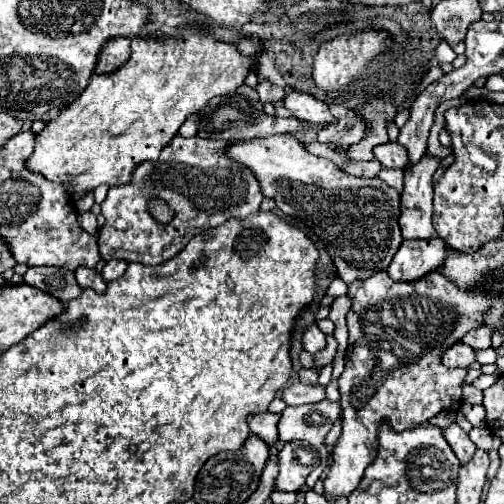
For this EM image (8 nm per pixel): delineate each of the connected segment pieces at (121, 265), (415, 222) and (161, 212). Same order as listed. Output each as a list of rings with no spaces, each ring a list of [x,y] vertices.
[[[111,260],[103,268],[103,280],[105,282],[117,280],[117,278],[121,278],[125,274],[125,270],[127,270],[127,262],[123,262],[123,260]]]
[[[425,154],[421,162],[405,170],[405,188],[401,192],[399,226],[405,240],[431,238],[435,234],[433,216],[433,174],[439,158]]]
[[[155,198],[155,202],[151,202],[151,214],[153,214],[155,220],[159,220],[163,224],[171,222],[171,218],[173,218],[171,210],[167,210],[167,204],[163,200],[159,200],[159,198]]]

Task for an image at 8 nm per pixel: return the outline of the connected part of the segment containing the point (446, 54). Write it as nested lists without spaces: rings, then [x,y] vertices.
[[[447,42],[439,44],[437,50],[435,50],[435,54],[437,54],[437,60],[439,60],[441,64],[451,64],[451,62],[457,58],[457,54],[453,52],[453,48],[451,48]]]

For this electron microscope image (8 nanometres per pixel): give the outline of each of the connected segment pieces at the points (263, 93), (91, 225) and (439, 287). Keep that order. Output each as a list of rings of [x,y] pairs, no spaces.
[[[267,80],[261,82],[261,84],[257,84],[257,92],[259,92],[261,102],[277,102],[277,100],[281,100],[283,94],[285,94],[283,88],[279,88],[279,86],[275,86],[275,84],[267,82]]]
[[[79,212],[79,224],[89,232],[97,234],[97,218],[93,212]]]
[[[433,270],[427,274],[427,278],[419,278],[419,282],[395,282],[387,272],[377,272],[363,282],[349,284],[349,298],[353,300],[353,306],[347,314],[349,346],[345,352],[345,370],[339,378],[343,430],[333,448],[333,464],[325,478],[325,494],[335,498],[349,496],[351,490],[359,486],[365,468],[375,460],[379,450],[377,434],[383,422],[387,422],[395,432],[403,432],[427,422],[441,410],[459,410],[461,384],[467,370],[445,368],[441,356],[449,346],[461,342],[463,334],[485,324],[483,314],[491,310],[493,290],[487,286],[463,290],[453,280],[445,278],[441,270]]]

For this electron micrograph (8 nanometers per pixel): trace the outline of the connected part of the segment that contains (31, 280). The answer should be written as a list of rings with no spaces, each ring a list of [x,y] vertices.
[[[29,268],[23,276],[23,282],[55,296],[63,304],[81,294],[79,284],[75,282],[75,274],[63,268]]]

